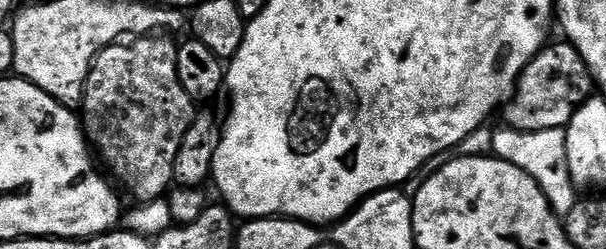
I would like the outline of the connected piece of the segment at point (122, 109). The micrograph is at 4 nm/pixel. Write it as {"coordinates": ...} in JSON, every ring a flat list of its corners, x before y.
{"coordinates":[[147,35,137,39,127,40,125,43,115,43,104,51,100,51,98,57,94,61,94,66,90,68,90,74,86,80,86,90,82,96,82,103,80,106,80,120,86,135,86,140,96,150,100,161,100,156,102,156,103,162,101,161,101,164,103,166,106,164,107,167,110,168,111,174,109,173,109,176,113,178,119,186,122,184,128,192,135,193,135,195,138,196,137,200,142,203,159,200,159,198,175,184,174,164,176,163,176,151,180,151,180,143,184,143,184,135,188,131,188,127,194,122,194,115,196,112,196,102,194,98,188,95,188,91,184,91,184,87,180,87,180,79,176,75,178,45,175,44,175,42,172,43,170,41,173,40,166,35]]}

